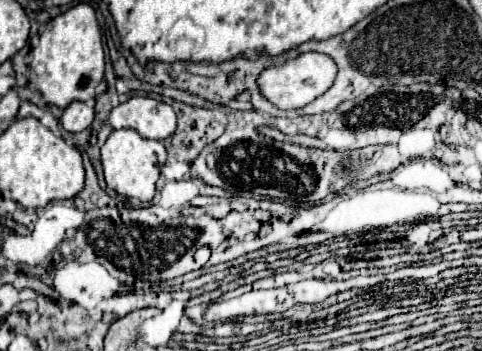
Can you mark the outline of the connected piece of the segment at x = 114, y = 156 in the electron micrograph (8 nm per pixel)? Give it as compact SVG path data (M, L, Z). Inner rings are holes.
M132 128L112 130L102 146L102 166L108 188L116 190L124 198L134 198L140 202L150 202L154 196L154 184L160 176L160 168L166 160L166 148L158 140L146 140Z

